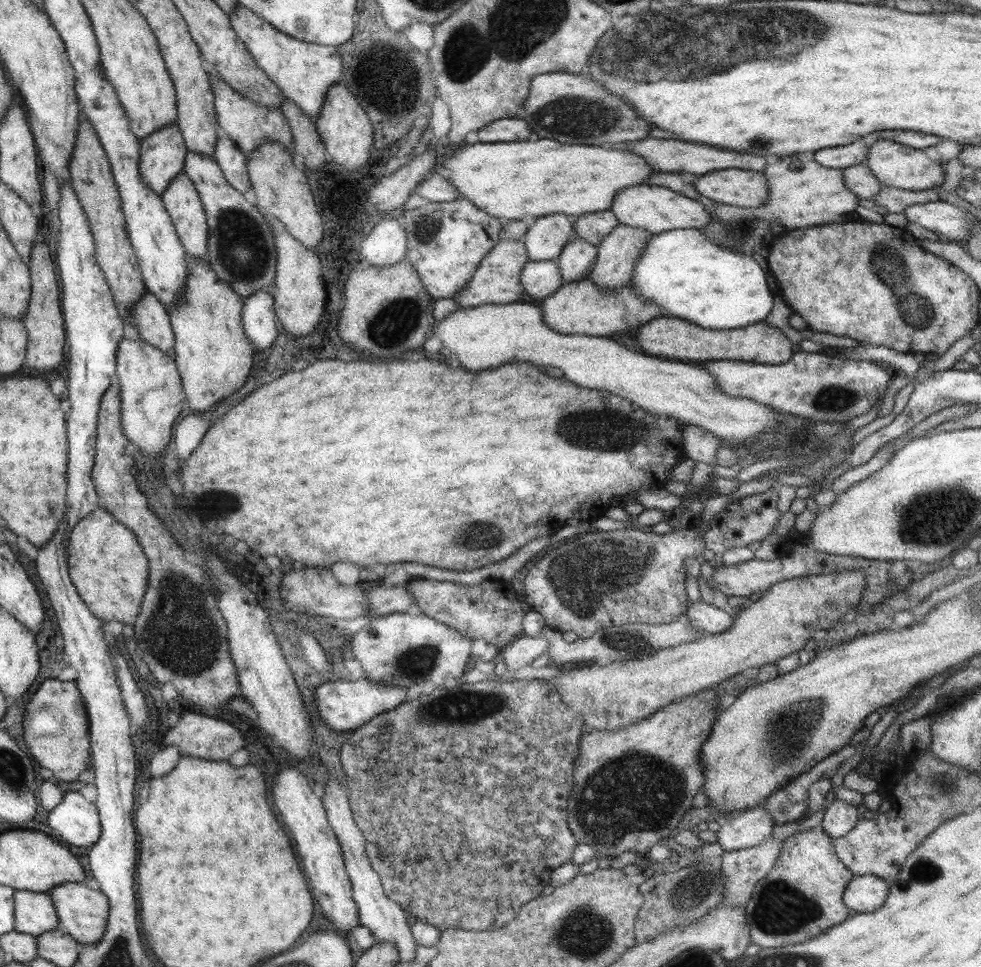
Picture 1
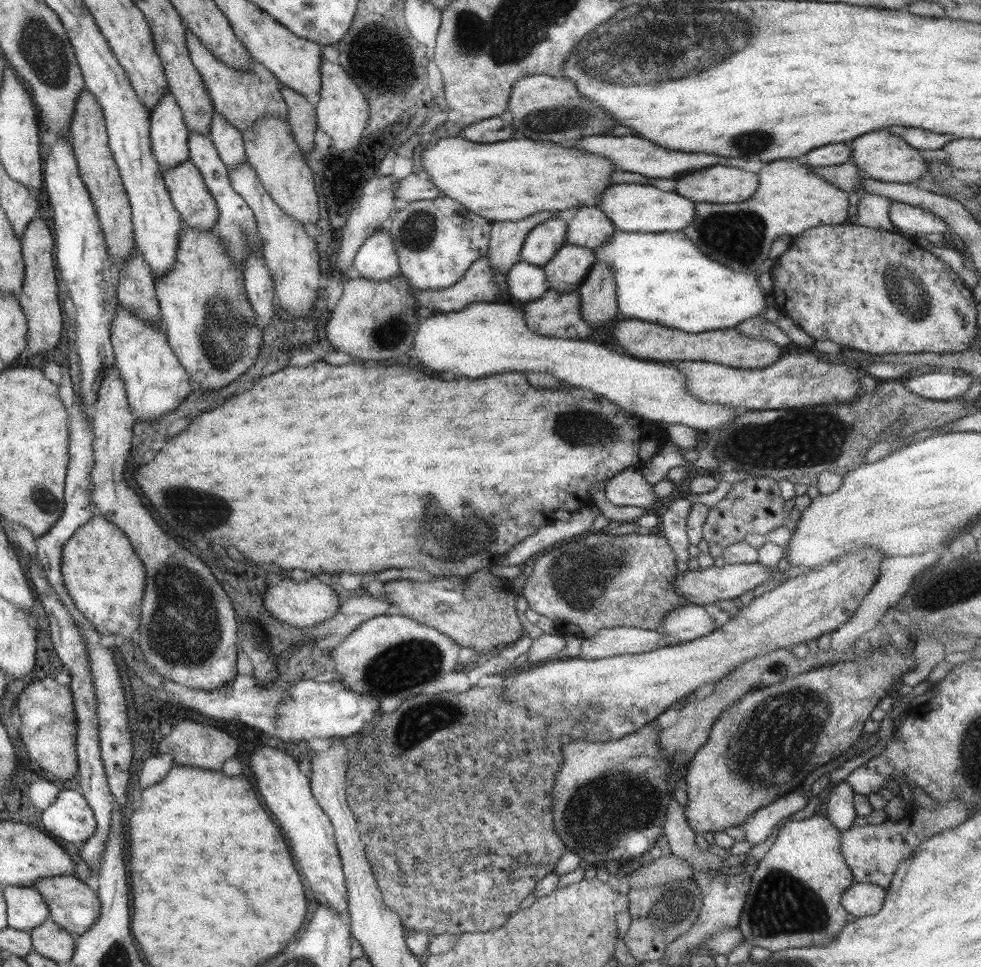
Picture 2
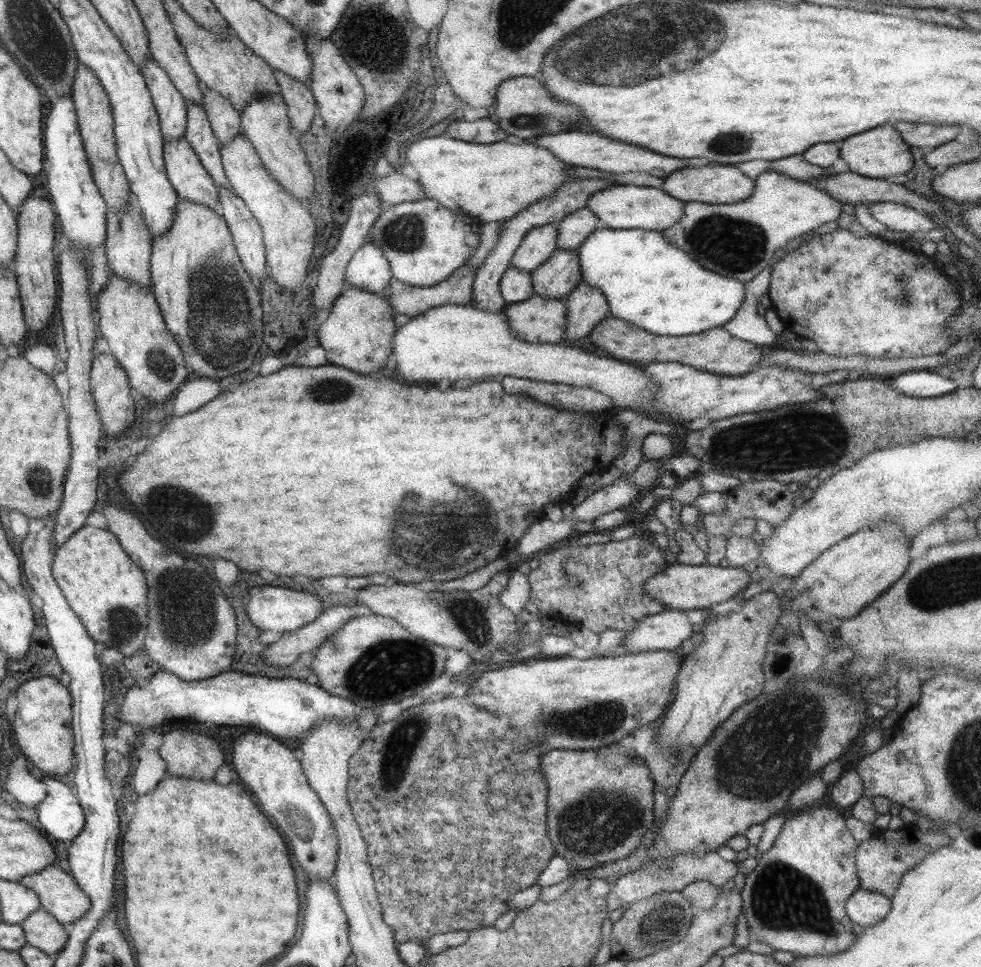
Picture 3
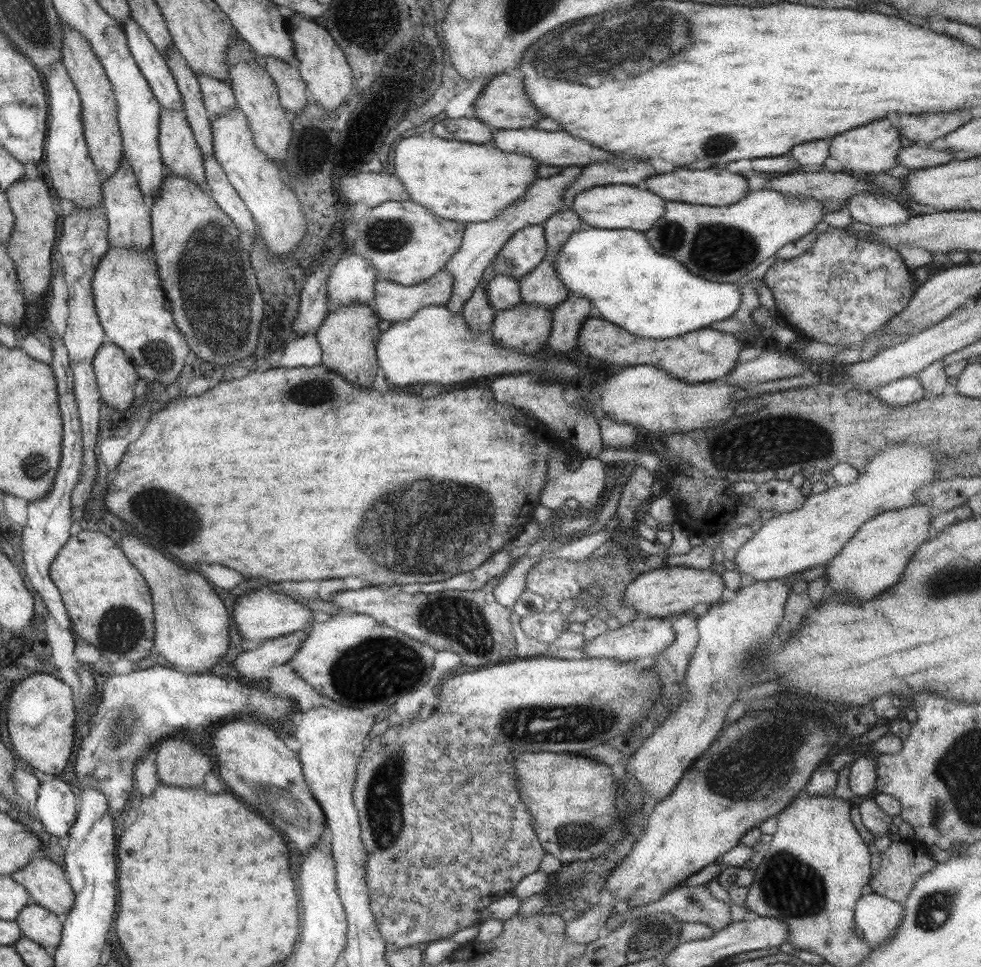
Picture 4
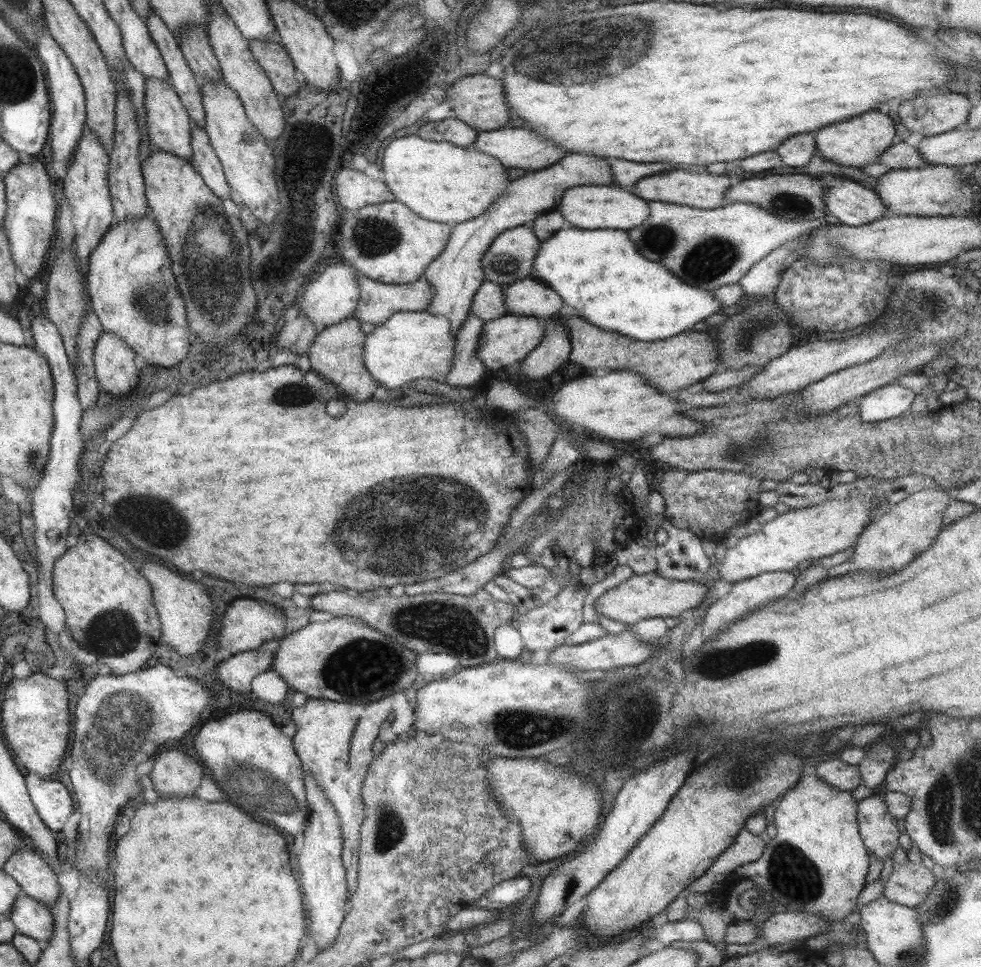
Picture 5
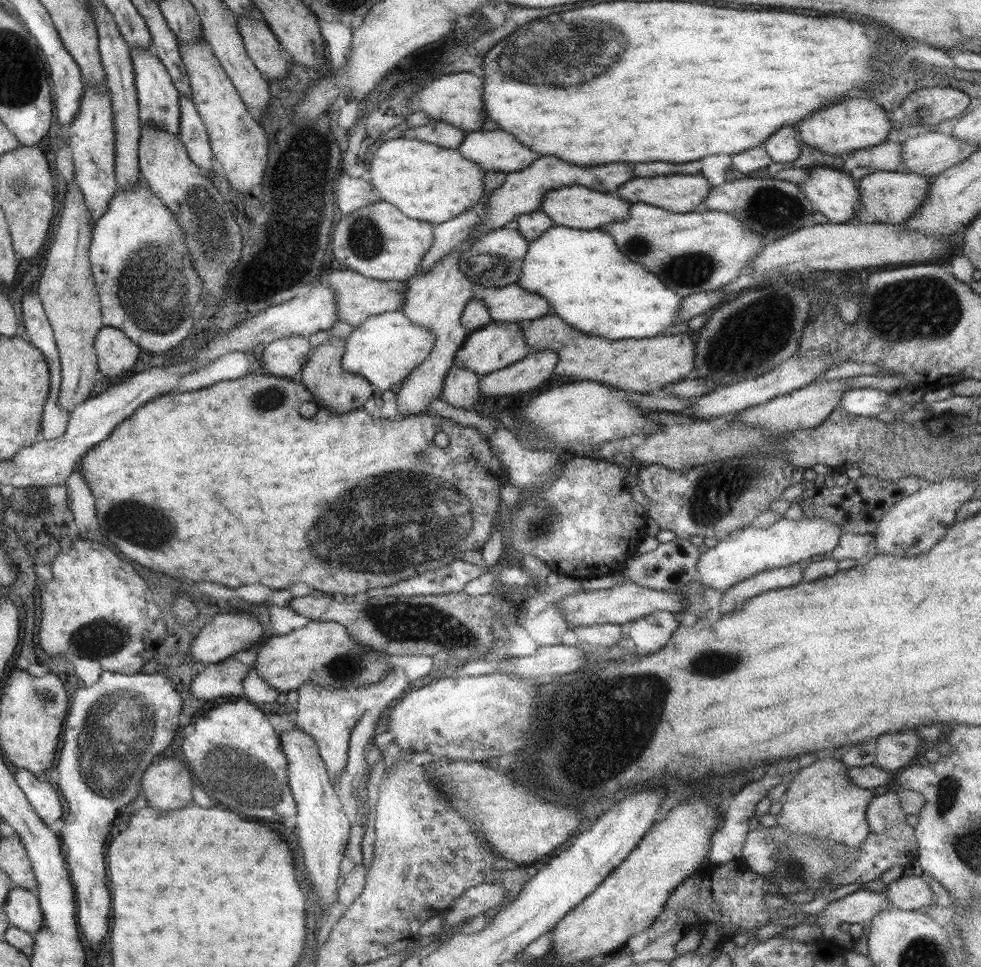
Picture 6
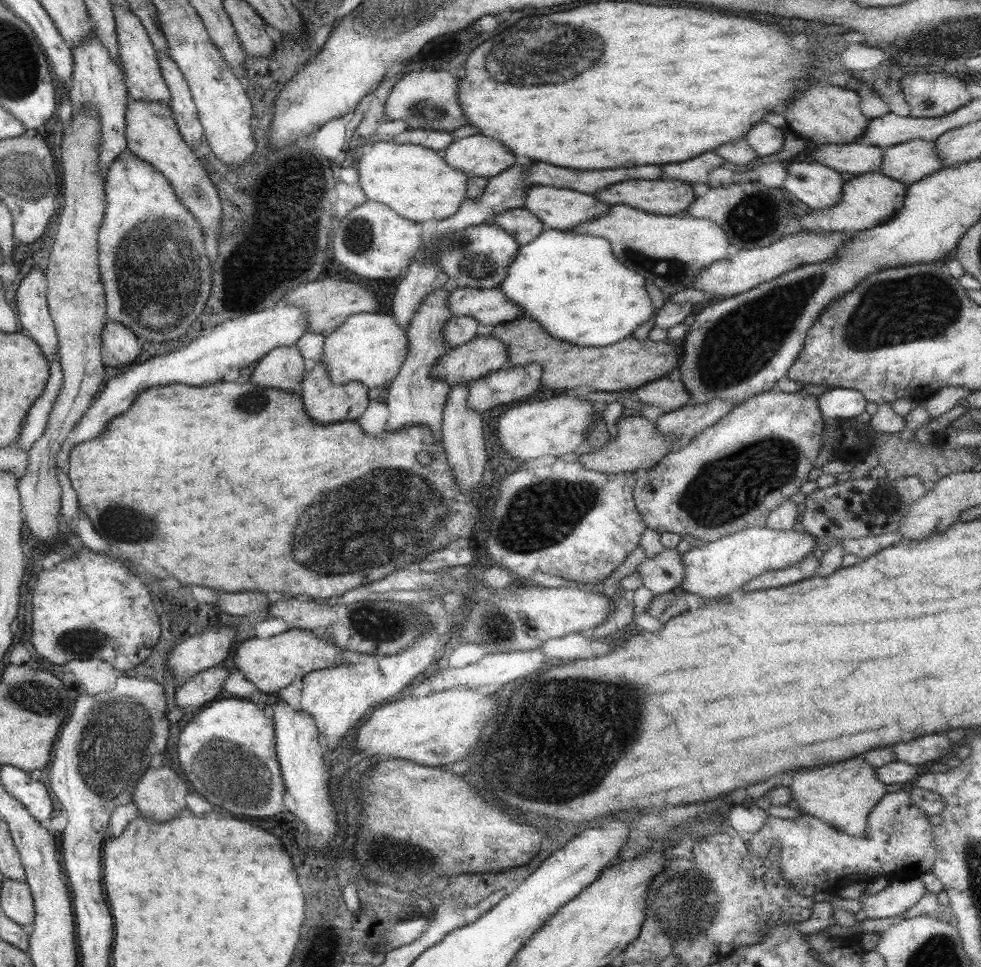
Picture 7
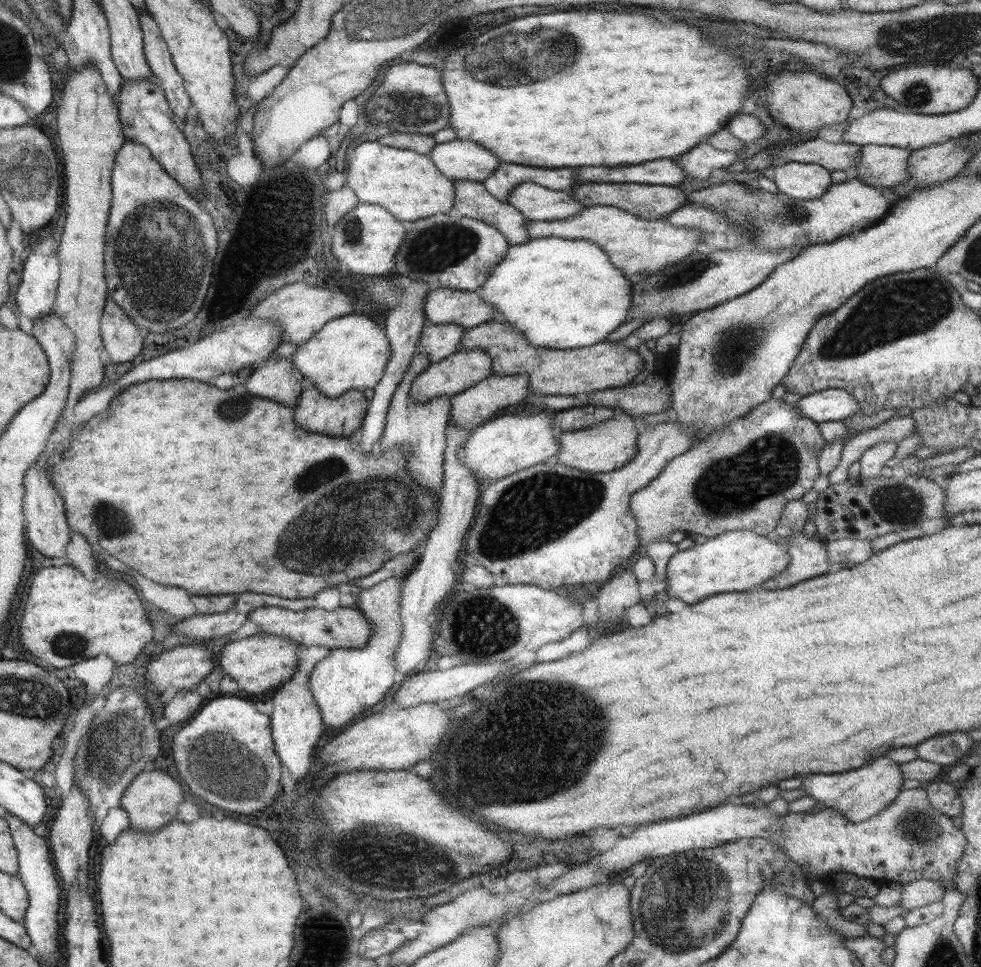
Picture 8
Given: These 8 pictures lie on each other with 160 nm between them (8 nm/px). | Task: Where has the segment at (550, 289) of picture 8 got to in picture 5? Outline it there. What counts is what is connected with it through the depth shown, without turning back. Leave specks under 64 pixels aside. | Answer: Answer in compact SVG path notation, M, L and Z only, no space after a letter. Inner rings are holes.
M568 225L561 227L547 240L540 241L530 276L553 288L561 297L566 311L587 320L601 330L609 330L645 342L663 340L691 330L695 322L723 308L723 304L713 298L711 291L683 284L677 278L673 278L662 264L659 266L653 260L647 262L645 258L641 258L627 233L619 229L583 230Z

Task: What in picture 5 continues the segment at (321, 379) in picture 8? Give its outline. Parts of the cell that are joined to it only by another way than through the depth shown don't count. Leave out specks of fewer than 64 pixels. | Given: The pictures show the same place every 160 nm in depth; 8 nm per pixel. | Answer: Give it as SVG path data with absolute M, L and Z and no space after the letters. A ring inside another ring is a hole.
M425 310L390 314L385 322L365 334L361 362L378 384L388 389L398 389L417 378L441 381L451 366L454 336L448 333L449 327L444 316L435 316Z

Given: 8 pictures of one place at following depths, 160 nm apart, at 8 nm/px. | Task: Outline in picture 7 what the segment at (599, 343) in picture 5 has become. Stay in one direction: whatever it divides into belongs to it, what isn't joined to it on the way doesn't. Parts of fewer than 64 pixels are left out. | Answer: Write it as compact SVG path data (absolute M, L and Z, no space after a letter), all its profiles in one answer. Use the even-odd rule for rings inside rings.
M525 316L493 325L486 332L505 345L509 366L538 364L542 368L540 385L549 390L559 389L561 392L581 385L605 392L637 388L667 376L673 368L677 368L681 352L680 342L651 341L648 338L639 341L632 336L607 346L577 346L549 336L538 322Z

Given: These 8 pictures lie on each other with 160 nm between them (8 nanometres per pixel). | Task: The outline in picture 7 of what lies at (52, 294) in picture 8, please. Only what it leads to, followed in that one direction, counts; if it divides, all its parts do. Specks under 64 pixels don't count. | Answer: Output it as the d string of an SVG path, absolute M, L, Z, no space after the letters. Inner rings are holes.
M33 267L33 270L23 277L19 283L19 288L16 290L14 296L16 306L18 308L17 316L19 324L24 330L27 330L29 338L33 338L37 342L37 346L41 348L45 358L50 361L50 358L58 353L58 340L56 337L56 330L53 326L52 318L50 317L47 304L46 304L46 290L47 279L44 276L44 268Z

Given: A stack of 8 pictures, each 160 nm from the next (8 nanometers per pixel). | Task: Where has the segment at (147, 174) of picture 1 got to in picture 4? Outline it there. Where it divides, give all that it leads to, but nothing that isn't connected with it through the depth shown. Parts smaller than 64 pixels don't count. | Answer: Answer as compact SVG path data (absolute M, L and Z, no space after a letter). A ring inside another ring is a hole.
M132 17L123 24L122 30L128 51L159 106L172 111L182 110L180 92L162 54L149 42Z

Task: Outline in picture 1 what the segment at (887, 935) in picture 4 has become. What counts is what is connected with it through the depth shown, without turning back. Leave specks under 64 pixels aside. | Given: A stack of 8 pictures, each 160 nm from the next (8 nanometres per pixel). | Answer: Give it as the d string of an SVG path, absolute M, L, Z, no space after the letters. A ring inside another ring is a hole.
M872 874L852 875L843 891L842 901L853 913L873 912L883 904L888 888L888 882Z

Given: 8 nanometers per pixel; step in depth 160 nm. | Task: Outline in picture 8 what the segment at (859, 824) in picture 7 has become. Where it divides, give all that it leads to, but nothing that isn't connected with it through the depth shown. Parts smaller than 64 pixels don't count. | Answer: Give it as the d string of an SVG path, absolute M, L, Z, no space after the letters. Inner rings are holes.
M879 756L865 766L833 774L809 774L803 780L805 796L821 802L825 808L838 810L850 821L864 821L885 810L901 790L903 775L900 764Z

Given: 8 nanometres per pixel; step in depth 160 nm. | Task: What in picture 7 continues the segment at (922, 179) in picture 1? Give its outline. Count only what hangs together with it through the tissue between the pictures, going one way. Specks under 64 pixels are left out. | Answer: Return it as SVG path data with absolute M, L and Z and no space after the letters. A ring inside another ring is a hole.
M811 82L783 108L781 114L785 116L791 131L813 146L855 143L861 138L871 120L861 114L858 104L859 95L853 90L843 90L840 86L821 86L819 82Z

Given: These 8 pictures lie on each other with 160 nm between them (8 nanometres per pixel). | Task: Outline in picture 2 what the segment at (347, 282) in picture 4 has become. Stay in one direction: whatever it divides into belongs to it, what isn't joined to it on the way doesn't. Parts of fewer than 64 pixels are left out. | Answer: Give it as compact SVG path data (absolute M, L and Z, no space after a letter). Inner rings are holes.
M380 229L366 238L356 252L352 265L359 277L377 282L400 274L389 233Z

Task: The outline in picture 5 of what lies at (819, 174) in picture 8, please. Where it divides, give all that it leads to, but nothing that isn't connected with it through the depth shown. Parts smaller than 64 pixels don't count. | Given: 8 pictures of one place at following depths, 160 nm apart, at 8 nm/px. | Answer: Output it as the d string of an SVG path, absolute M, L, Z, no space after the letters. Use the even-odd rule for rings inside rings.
M834 178L833 184L824 190L822 201L824 202L826 212L831 214L831 216L835 216L837 222L847 226L867 224L888 213L883 203L877 198L877 194L873 192L870 186L863 186L861 183L847 178Z

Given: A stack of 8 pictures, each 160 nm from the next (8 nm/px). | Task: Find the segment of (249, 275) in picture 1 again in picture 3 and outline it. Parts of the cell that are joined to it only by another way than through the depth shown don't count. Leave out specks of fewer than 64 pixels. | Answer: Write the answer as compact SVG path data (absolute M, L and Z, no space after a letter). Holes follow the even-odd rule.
M186 102L186 129L184 137L195 152L203 168L211 175L215 186L231 189L220 161L220 144L211 130L206 112L201 105Z

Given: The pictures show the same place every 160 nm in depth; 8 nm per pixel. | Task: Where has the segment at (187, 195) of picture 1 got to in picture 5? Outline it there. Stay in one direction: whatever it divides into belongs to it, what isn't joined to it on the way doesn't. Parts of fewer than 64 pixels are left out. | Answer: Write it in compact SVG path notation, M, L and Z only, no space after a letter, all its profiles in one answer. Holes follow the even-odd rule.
M155 78L144 80L143 91L144 129L153 148L163 150L167 154L173 154L186 158L190 162L191 135L190 116L182 105L179 96L172 86Z

